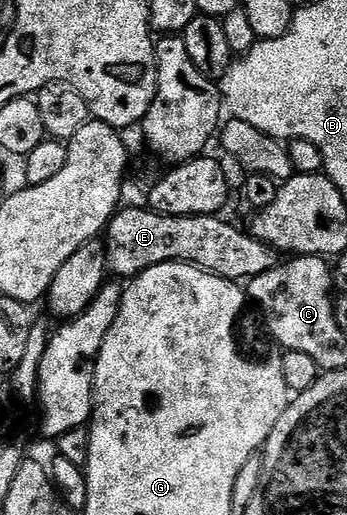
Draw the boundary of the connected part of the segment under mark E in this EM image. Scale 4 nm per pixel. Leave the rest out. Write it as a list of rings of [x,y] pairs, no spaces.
[[[124,205],[122,208],[116,210],[111,221],[107,223],[105,231],[105,245],[107,247],[107,269],[116,279],[119,280],[130,280],[138,276],[141,272],[145,272],[149,268],[153,268],[157,264],[165,264],[166,262],[187,262],[191,266],[199,266],[203,270],[209,271],[210,274],[216,274],[222,278],[228,278],[230,282],[242,283],[244,280],[250,280],[261,276],[261,272],[269,272],[274,266],[277,265],[277,254],[276,251],[272,250],[269,244],[265,244],[261,240],[257,240],[252,236],[246,229],[238,230],[231,222],[226,222],[226,217],[216,216],[210,214],[209,216],[165,216],[159,214],[156,210],[150,208],[144,208],[142,205],[139,206],[127,206]]]

